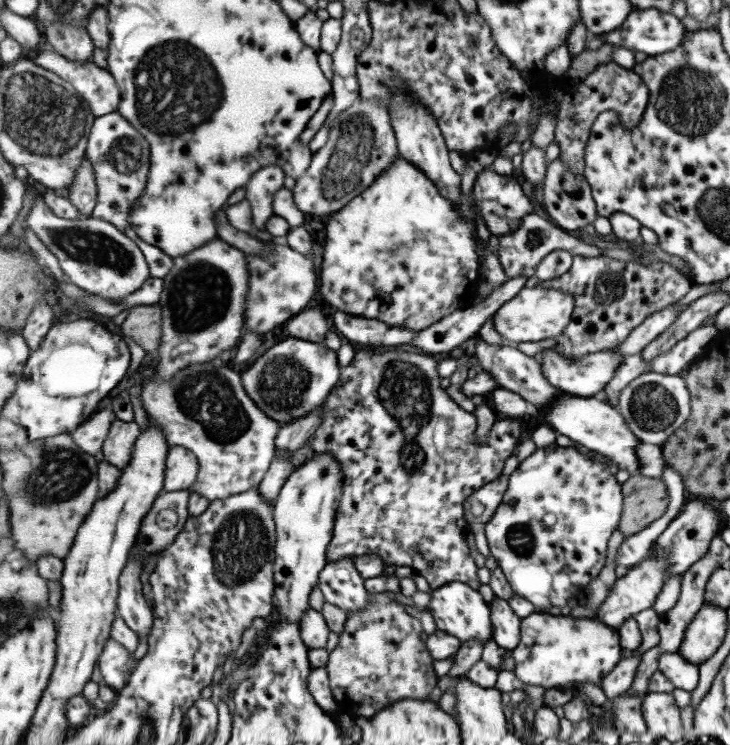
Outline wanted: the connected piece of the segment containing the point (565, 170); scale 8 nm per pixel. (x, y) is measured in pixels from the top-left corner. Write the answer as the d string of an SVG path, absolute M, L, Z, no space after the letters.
M561 156L548 166L546 178L543 180L542 192L546 212L558 227L578 234L582 228L597 220L596 200L591 186L587 184L586 177L576 175Z

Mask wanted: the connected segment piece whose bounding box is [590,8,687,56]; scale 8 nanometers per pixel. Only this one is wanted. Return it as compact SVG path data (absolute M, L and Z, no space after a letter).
M651 8L651 10L634 10L629 14L623 27L617 28L613 32L600 35L591 34L590 36L593 38L601 36L605 39L606 44L623 47L638 54L641 52L647 56L657 56L657 54L667 54L667 52L681 48L683 42L687 42L686 30L687 28L683 26L683 22L677 16Z

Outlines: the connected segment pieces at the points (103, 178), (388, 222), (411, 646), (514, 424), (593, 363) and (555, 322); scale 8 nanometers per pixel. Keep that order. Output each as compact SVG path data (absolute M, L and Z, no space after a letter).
M118 111L97 117L86 148L86 156L93 165L98 190L98 203L93 216L112 222L122 233L130 236L146 254L152 277L161 279L175 266L174 258L158 246L149 244L132 229L130 218L137 201L146 193L151 168L150 142L129 119Z
M401 155L373 185L330 216L322 273L319 275L319 291L324 303L356 317L377 318L389 326L402 326L417 332L437 324L455 311L475 306L481 265L475 235L477 220L474 208L478 209L489 232L499 237L519 230L524 218L535 210L535 204L531 202L526 185L517 182L517 176L503 176L493 167L477 174L472 194L472 200L463 195L460 207L454 205L427 172Z
M389 592L373 594L369 608L361 609L358 613L349 613L344 631L339 635L339 643L330 652L330 659L326 666L328 675L330 676L330 687L332 688L334 697L338 702L339 713L347 714L355 718L371 718L383 709L386 709L392 704L405 699L413 698L415 700L430 700L431 693L438 687L438 676L437 672L435 672L435 668L433 668L433 662L435 662L435 659L431 656L430 650L428 649L426 643L427 640L421 640L421 636L419 636L421 632L423 632L423 626L421 626L419 616L411 616L411 614L405 610L405 606L399 604L397 600L393 600L393 598L391 598L391 594L389 594Z
M358 352L349 366L342 367L342 378L338 386L323 405L324 412L320 429L309 440L312 452L307 455L305 462L311 459L321 458L323 454L331 454L337 462L341 464L343 470L343 495L341 498L341 507L338 510L337 522L335 522L334 538L331 541L328 562L338 561L341 558L353 557L355 555L378 554L384 558L386 566L393 564L395 566L408 566L417 575L423 576L431 590L437 590L440 586L450 582L466 582L469 586L479 590L481 580L479 580L480 558L475 553L471 553L471 548L467 546L465 538L465 529L470 522L466 519L466 502L477 490L487 486L497 478L504 475L503 470L507 461L516 455L516 450L521 438L521 423L519 419L502 418L497 421L489 433L489 442L487 446L481 446L478 443L478 418L475 413L466 412L459 403L451 398L451 395L445 388L441 388L441 377L438 371L438 362L431 355L411 354L411 352L385 352L385 354L373 354L373 352Z
M554 346L547 348L533 357L537 357L542 364L545 376L561 390L568 394L579 395L580 397L595 397L613 380L617 369L622 365L626 358L625 355L619 353L610 353L609 351L601 351L598 353L588 354L581 358L568 358L560 352L554 350Z
M541 285L524 288L513 300L504 304L493 316L494 330L501 338L510 343L539 342L547 338L557 338L574 318L577 308L574 294L570 291Z

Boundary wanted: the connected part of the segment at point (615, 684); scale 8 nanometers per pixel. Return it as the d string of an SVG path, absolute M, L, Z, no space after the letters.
M627 653L611 671L611 674L604 678L602 688L605 694L612 699L626 693L633 686L639 666L641 666L641 655Z

